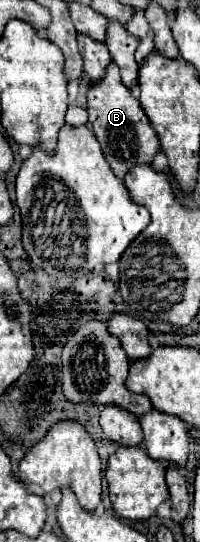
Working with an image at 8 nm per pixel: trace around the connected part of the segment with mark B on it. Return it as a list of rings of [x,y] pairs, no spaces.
[[[112,63],[108,67],[106,77],[100,83],[90,87],[88,115],[90,115],[88,123],[90,123],[96,139],[102,145],[102,153],[118,179],[122,179],[132,167],[136,167],[140,163],[152,163],[154,155],[160,151],[158,135],[152,129],[138,99],[134,99],[134,95],[122,85],[116,63]]]

